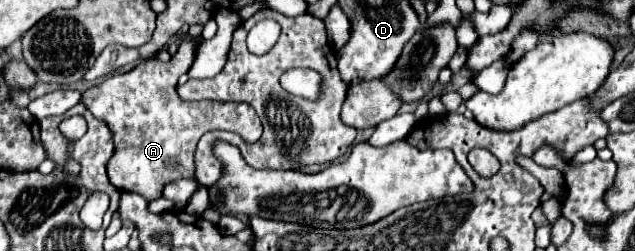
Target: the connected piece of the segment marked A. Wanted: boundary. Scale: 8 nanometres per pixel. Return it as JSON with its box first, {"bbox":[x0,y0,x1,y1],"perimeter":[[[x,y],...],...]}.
{"bbox":[81,40,261,200],"perimeter":[[[199,40],[183,42],[169,62],[149,58],[127,74],[111,76],[83,92],[81,102],[95,118],[107,122],[115,140],[115,154],[107,164],[111,184],[125,192],[137,192],[147,200],[157,200],[163,186],[177,178],[193,178],[193,152],[199,138],[211,130],[229,130],[245,142],[261,138],[261,120],[249,104],[243,102],[183,102],[177,94],[177,78],[185,74],[197,52]]]}

